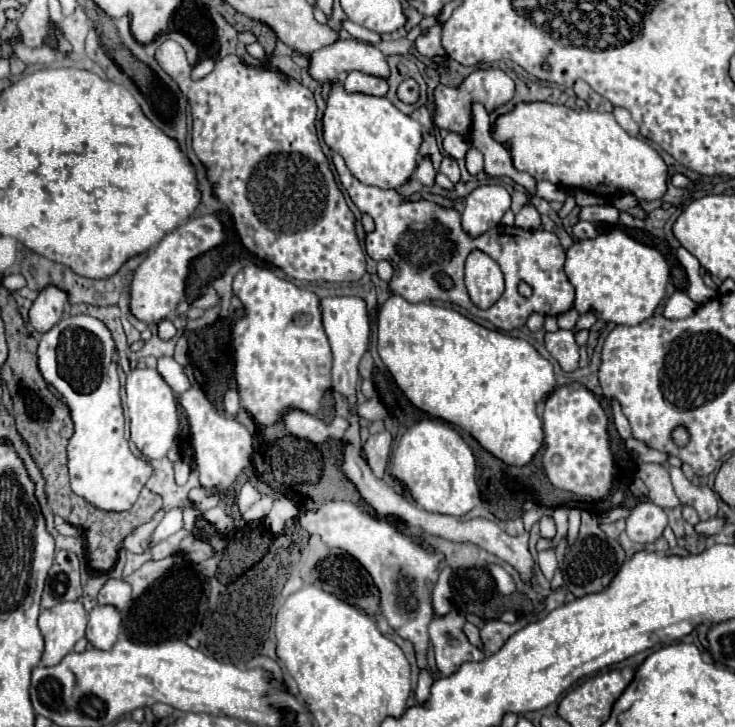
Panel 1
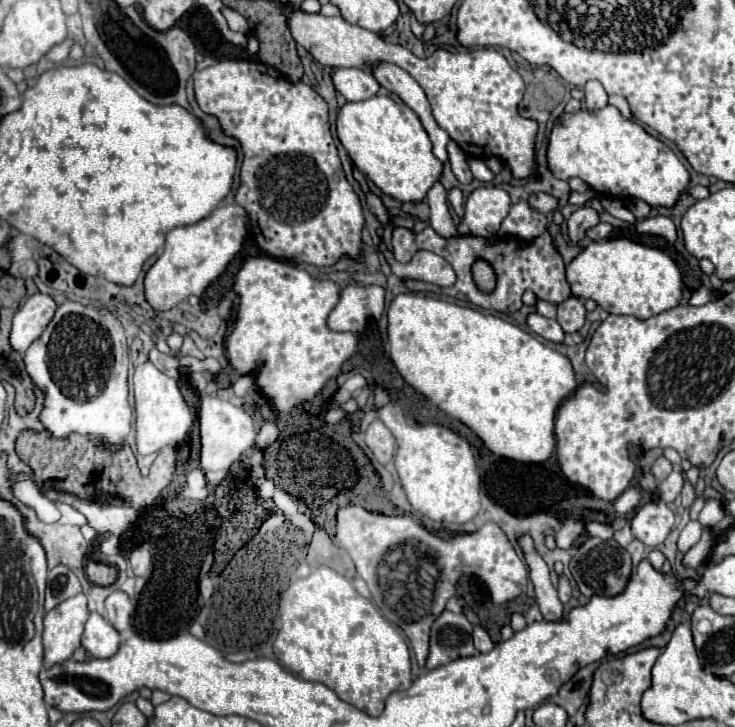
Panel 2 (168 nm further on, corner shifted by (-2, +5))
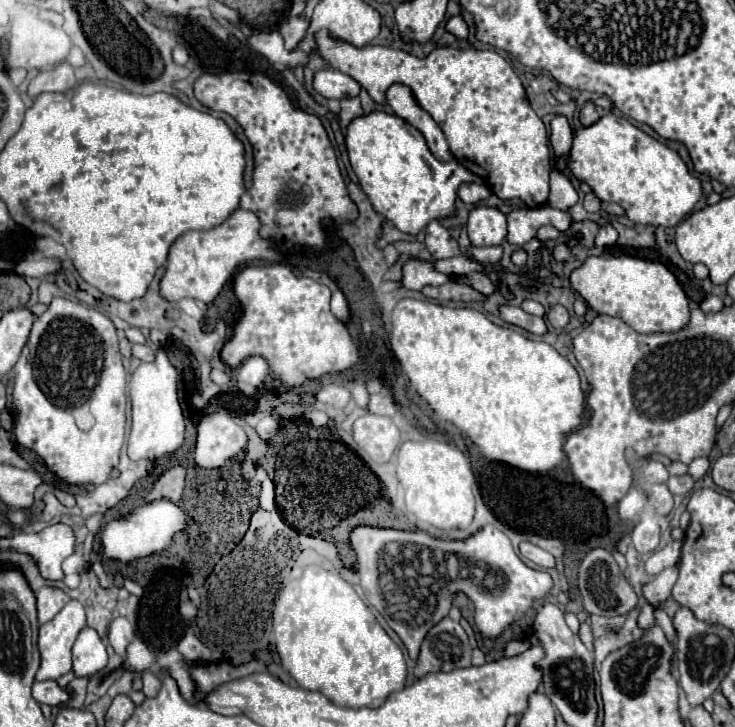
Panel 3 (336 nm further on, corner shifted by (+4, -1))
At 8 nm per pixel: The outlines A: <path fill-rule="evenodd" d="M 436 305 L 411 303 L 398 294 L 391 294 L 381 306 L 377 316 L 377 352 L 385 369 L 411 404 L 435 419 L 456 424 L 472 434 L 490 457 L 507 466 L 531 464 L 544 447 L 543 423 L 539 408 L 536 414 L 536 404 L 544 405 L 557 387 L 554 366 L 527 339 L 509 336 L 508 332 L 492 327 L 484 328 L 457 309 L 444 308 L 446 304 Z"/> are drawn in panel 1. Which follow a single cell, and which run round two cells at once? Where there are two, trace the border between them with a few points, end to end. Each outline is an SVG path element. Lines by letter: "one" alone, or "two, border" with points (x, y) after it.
A: one

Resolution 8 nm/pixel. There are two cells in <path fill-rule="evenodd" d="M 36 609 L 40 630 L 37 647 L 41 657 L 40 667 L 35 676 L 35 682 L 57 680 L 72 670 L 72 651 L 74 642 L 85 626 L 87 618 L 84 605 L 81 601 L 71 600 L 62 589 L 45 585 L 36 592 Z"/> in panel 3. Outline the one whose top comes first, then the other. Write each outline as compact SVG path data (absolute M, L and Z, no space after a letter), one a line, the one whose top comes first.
M45 585L36 592L36 609L39 625L48 623L64 606L71 601L71 598L62 589Z
M71 600L55 617L40 626L37 647L41 657L35 682L57 680L72 670L74 642L87 618L81 601Z

